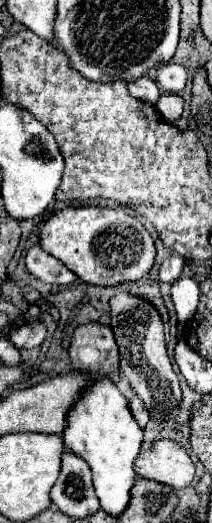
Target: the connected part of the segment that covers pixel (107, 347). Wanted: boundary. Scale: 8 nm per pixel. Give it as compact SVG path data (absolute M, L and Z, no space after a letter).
M99 322L83 324L75 330L69 348L75 370L111 378L119 374L119 348L109 326Z

